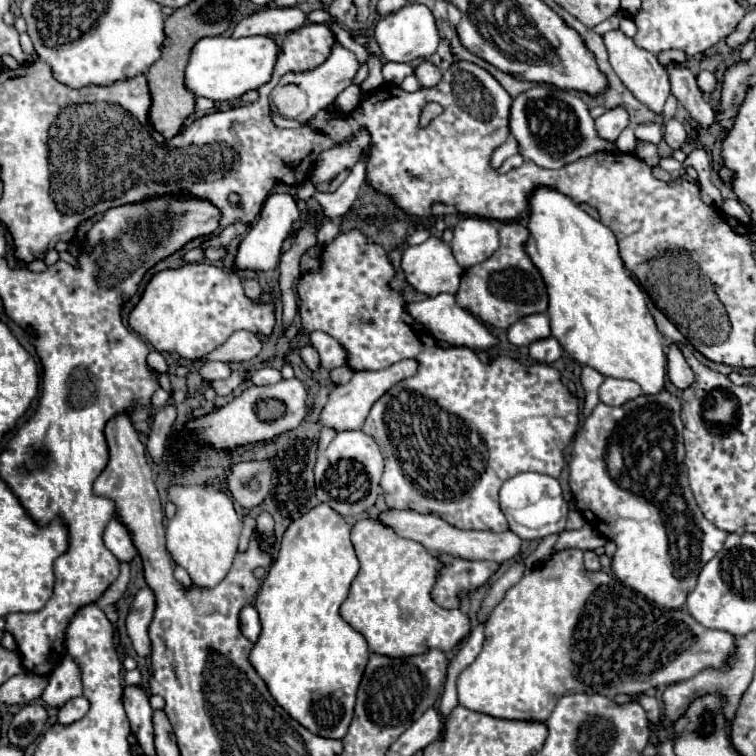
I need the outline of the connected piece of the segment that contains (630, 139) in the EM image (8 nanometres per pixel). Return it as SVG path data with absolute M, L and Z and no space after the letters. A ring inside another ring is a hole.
M631 127L623 129L623 133L617 139L617 147L623 153L631 153L633 151L633 147L635 147L635 135L633 135L633 129Z

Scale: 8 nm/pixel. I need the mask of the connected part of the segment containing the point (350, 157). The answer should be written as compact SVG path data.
M359 133L359 137L351 143L323 151L315 161L313 173L309 177L311 183L319 185L319 183L325 183L325 181L331 181L341 171L351 169L359 161L361 151L367 149L367 145L369 145L367 133Z

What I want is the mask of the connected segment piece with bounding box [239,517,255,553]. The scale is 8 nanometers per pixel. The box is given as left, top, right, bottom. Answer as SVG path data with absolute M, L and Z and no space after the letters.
M245 517L243 519L243 533L241 533L241 539L239 539L239 553L247 551L247 543L249 543L249 537L251 537L251 529L255 527L255 521L251 517Z

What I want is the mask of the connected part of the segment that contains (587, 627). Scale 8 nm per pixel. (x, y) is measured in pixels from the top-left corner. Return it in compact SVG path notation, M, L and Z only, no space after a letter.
M581 549L553 551L553 555L545 563L537 565L531 571L525 571L521 581L517 585L513 585L507 591L507 595L503 597L503 601L491 611L491 615L487 619L487 625L485 625L485 641L483 641L481 653L457 677L459 705L463 705L471 711L479 711L479 713L501 717L501 719L545 721L551 715L551 709L555 707L555 701L559 701L559 697L563 697L567 693L599 693L599 695L605 695L605 697L613 697L617 693L639 693L639 691L645 691L645 689L651 689L651 687L671 685L671 683L677 683L677 681L691 679L691 677L695 677L697 673L701 673L705 669L723 669L729 663L729 659L733 657L737 643L735 643L735 637L731 633L703 627L699 621L695 621L689 615L687 609L659 609L657 605L649 603L643 595L639 595L633 589L625 587L617 579L615 579L615 587L607 587L609 583L613 585L613 577L609 577L605 571L587 571L585 569Z

